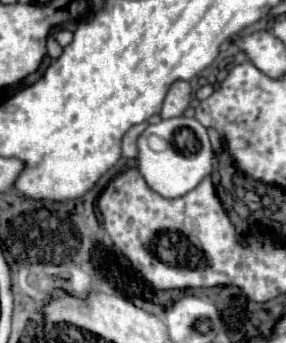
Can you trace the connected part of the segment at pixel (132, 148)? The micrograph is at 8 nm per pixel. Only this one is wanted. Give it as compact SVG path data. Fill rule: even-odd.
M147 122L137 124L137 126L133 126L133 128L125 134L125 138L123 138L123 156L125 156L125 158L137 158L137 138L141 136L141 132L143 132L147 126L149 126Z

